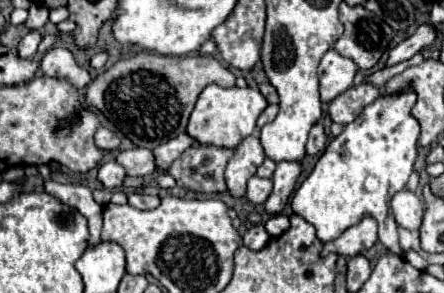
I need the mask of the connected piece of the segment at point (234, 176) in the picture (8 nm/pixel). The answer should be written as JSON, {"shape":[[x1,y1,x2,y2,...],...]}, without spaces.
{"shape":[[256,135,246,137,236,149,225,169,225,181,228,191,234,197,244,197,246,181,256,175,256,169,264,161,264,149]]}

